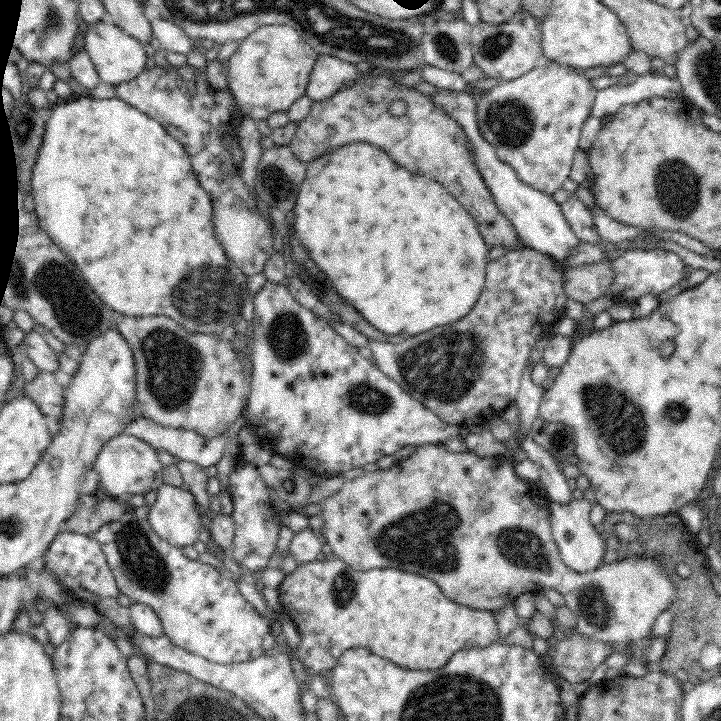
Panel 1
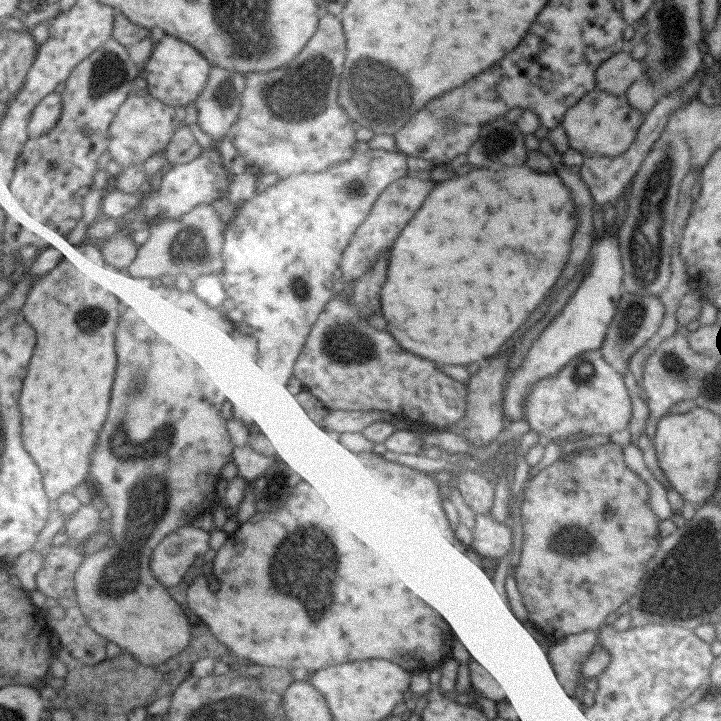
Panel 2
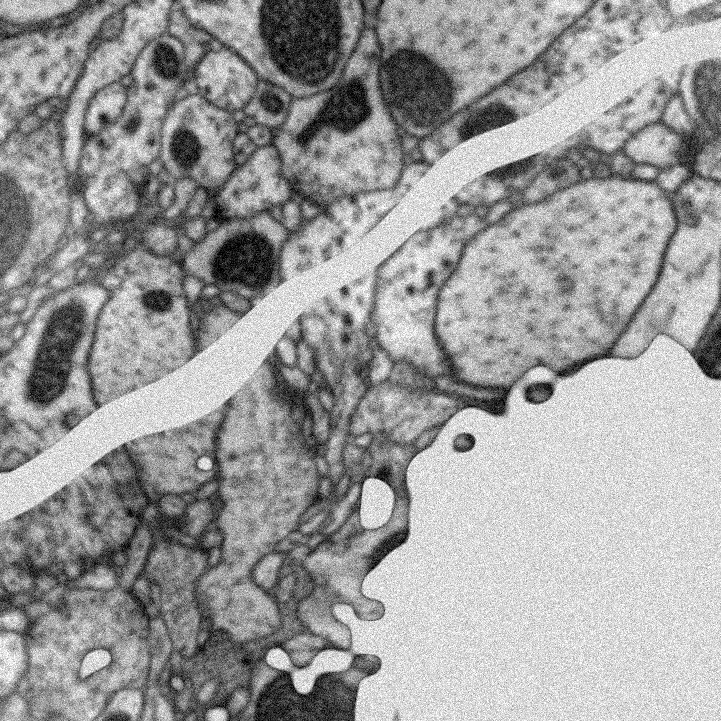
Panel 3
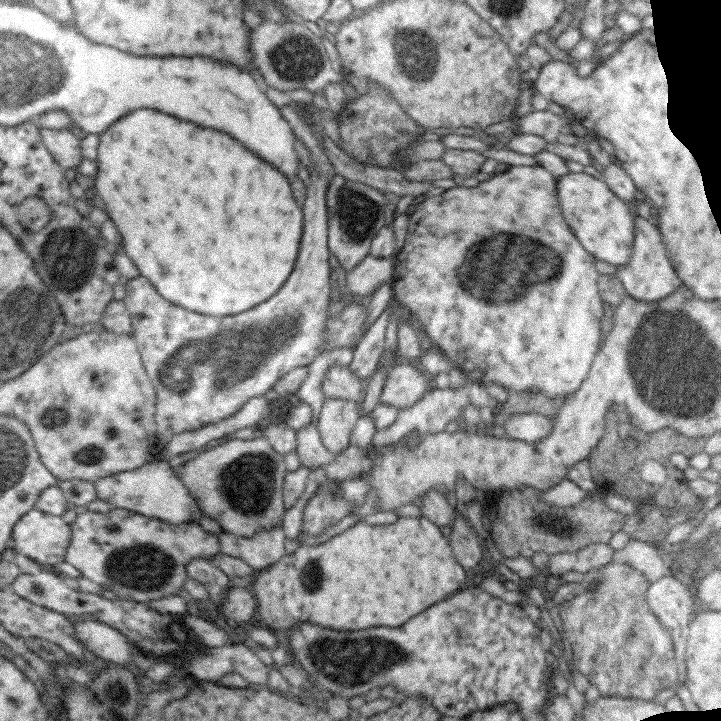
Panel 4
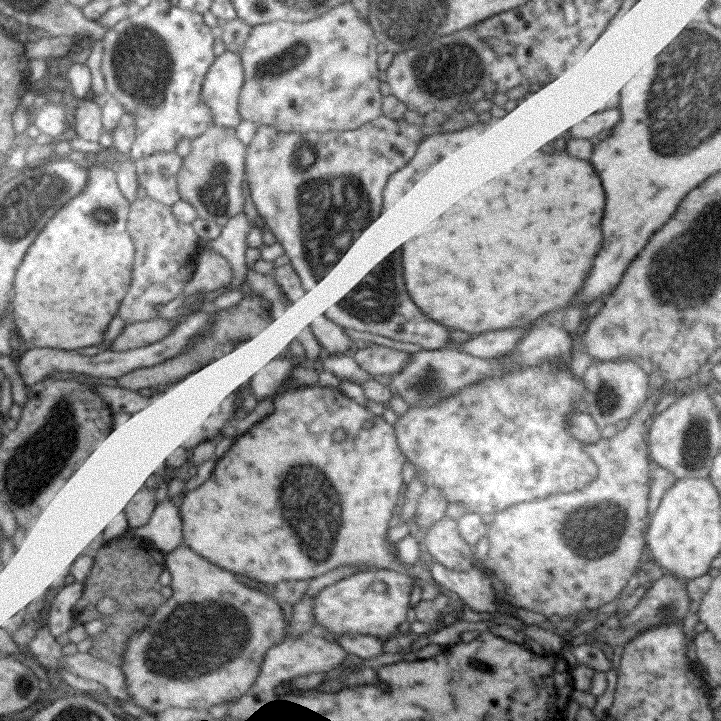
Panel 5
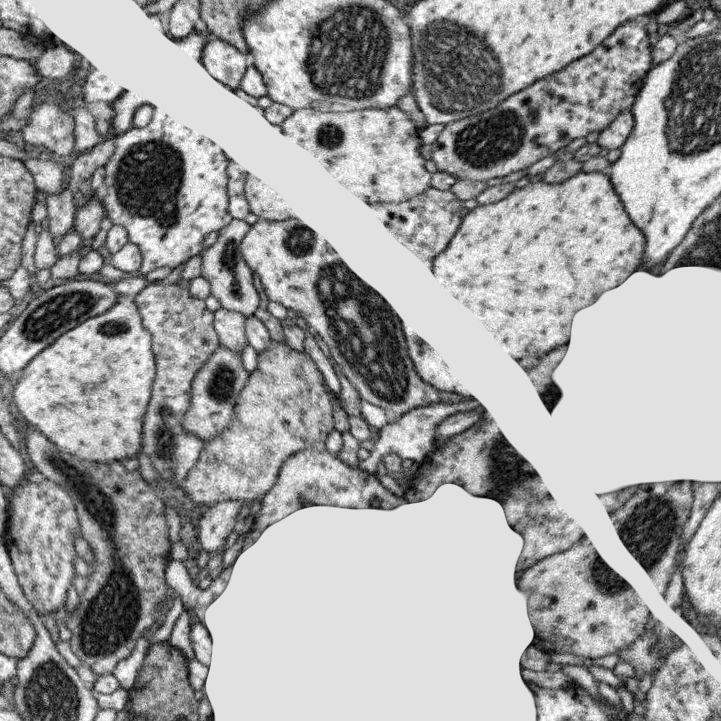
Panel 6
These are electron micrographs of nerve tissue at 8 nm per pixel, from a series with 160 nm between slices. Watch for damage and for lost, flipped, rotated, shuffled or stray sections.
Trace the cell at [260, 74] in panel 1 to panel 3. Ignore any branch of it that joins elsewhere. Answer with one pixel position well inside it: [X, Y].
[657, 144]

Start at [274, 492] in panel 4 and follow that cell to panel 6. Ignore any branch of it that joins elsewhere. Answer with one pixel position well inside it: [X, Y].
[223, 261]

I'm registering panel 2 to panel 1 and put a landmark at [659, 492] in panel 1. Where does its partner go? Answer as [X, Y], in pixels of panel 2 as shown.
[237, 618]

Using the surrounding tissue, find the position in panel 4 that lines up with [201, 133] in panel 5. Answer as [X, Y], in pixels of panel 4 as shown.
[191, 498]

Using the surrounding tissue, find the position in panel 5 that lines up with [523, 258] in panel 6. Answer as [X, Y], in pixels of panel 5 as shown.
[498, 226]

